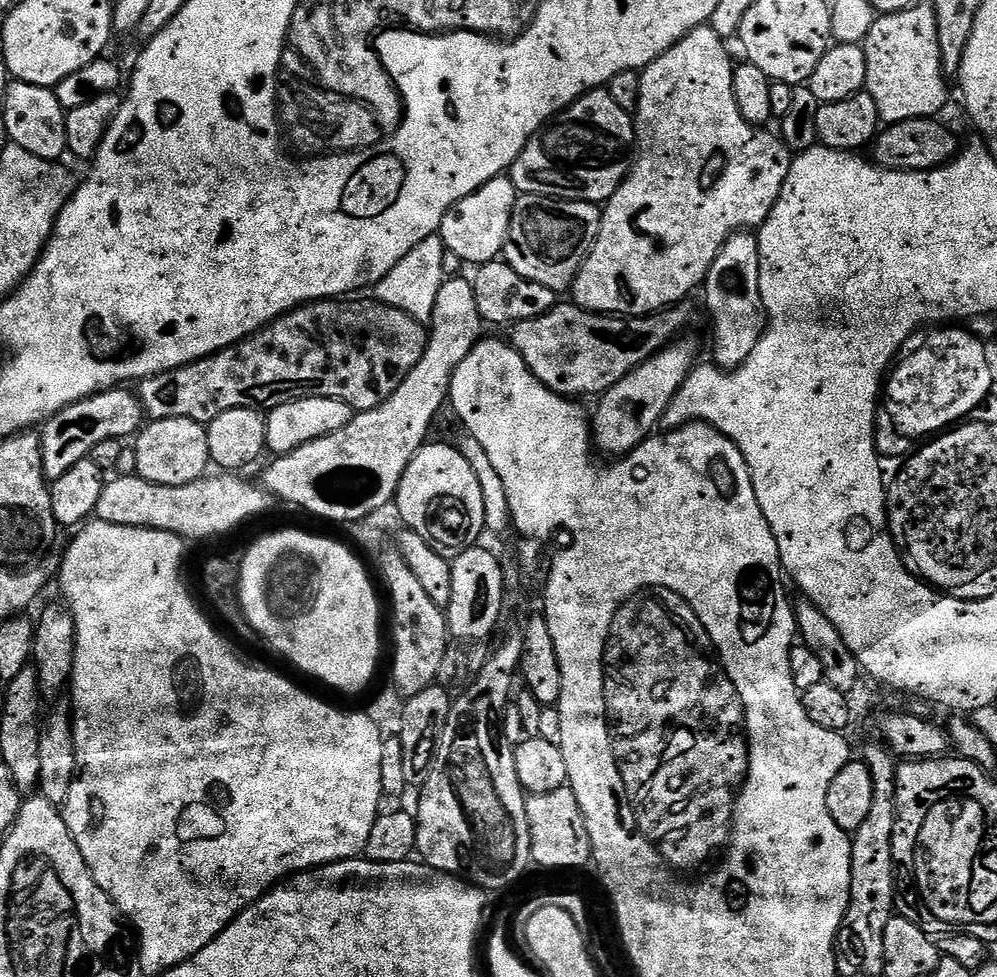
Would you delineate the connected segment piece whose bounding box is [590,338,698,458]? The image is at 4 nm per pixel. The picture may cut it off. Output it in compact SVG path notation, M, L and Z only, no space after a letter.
M677 339L658 354L651 356L644 364L639 364L634 371L626 374L626 378L622 378L599 397L600 405L596 408L596 416L594 412L591 417L590 427L595 447L612 456L608 458L627 456L657 431L674 394L678 394L682 382L686 382L686 378L698 363L695 342L684 339Z

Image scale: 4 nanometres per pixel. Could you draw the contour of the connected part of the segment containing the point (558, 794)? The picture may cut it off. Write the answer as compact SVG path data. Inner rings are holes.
M565 786L558 790L550 790L550 794L538 794L537 796L529 795L526 799L526 818L530 822L530 842L532 843L532 864L538 866L541 864L544 868L580 868L584 863L592 860L592 843L590 842L590 834L586 830L586 822L582 814L582 806L578 806L578 798L572 789Z

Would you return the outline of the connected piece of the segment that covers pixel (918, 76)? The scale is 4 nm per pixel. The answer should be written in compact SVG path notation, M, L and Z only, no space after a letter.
M914 2L897 12L877 15L862 47L866 54L866 91L874 98L874 106L878 106L878 114L885 125L941 115L939 112L948 104L948 84L944 81L946 73L938 50L938 18L932 3Z

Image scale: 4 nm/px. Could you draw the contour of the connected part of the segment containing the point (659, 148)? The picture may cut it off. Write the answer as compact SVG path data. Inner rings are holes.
M701 26L683 36L673 48L663 52L654 63L640 72L640 97L634 113L638 155L635 157L631 172L603 205L598 238L590 254L584 259L584 265L570 289L571 299L587 312L599 312L610 316L646 316L650 312L659 312L687 301L684 299L695 288L697 291L703 285L710 266L714 266L714 258L718 258L722 246L732 234L741 230L759 229L760 225L766 222L770 210L774 210L778 196L782 194L786 174L790 174L794 153L792 149L786 147L775 131L767 132L769 130L767 127L751 124L746 122L746 118L742 118L742 110L738 110L738 102L734 98L734 59L732 60L724 44L727 43L711 26Z

